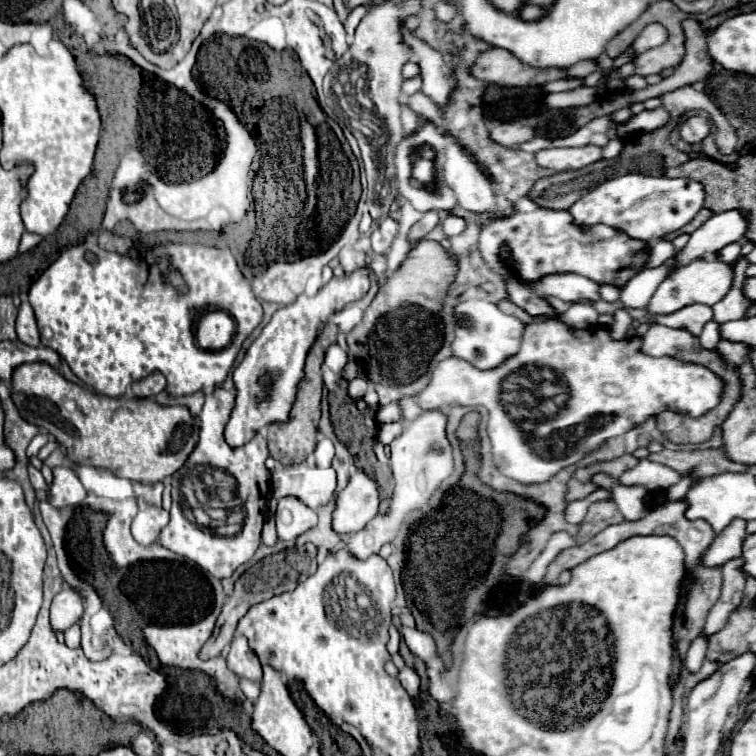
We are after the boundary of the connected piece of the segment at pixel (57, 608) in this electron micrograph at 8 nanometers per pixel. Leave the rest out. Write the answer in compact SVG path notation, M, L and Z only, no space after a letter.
M64 590L54 596L50 606L52 632L66 632L82 618L82 596L74 590Z

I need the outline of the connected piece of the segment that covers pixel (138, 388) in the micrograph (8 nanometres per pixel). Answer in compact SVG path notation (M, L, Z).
M154 372L154 374L148 376L144 382L134 384L134 386L132 386L134 396L136 396L136 398L154 398L156 392L160 392L162 388L166 388L166 380L160 378L160 382L158 382L158 376L160 376L160 374Z

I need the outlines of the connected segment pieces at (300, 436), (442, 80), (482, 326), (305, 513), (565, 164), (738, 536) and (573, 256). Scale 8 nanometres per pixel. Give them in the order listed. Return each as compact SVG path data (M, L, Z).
M332 322L324 324L322 330L318 332L310 352L308 352L308 362L304 366L304 378L298 384L298 392L296 392L296 402L292 404L290 416L286 422L274 422L268 426L268 448L270 448L270 456L282 464L298 464L304 462L304 458L308 454L314 452L316 446L316 426L320 420L320 400L322 400L322 362L324 362L324 354L326 348L336 342L336 326Z
M406 24L400 26L400 32L402 32L404 42L414 52L412 60L420 66L420 78L422 78L420 90L438 106L446 104L446 96L450 96L450 88L454 88L454 76L452 76L448 64L444 62L442 54L438 50L434 50L428 42L416 38L406 28Z
M464 300L458 306L454 306L454 316L464 322L454 328L454 340L452 340L452 354L456 358L462 358L470 362L478 370L492 370L504 364L508 358L516 356L520 350L522 334L526 324L522 324L516 316L508 316L498 310L496 304L488 300Z
M290 498L278 502L278 510L274 518L276 518L278 540L282 542L296 540L300 534L314 528L318 522L316 512L312 508L304 506L300 500L290 500Z
M582 146L582 148L544 148L534 154L542 168L552 168L556 172L580 170L602 158L602 148Z
M732 520L720 534L716 534L714 542L702 556L702 564L706 568L724 566L728 560L734 560L742 554L742 540L746 538L746 520Z
M536 208L532 212L516 212L512 218L498 218L498 220L480 220L480 238L478 238L478 250L484 258L484 262L498 272L500 276L506 276L506 268L502 268L502 262L498 260L498 248L502 242L508 242L510 252L514 260L520 264L520 276L530 282L538 282L538 276L546 276L546 272L574 272L580 276L586 276L598 284L612 284L622 286L626 284L634 274L638 274L644 268L644 262L650 254L650 244L644 240L630 240L628 236L622 236L622 232L614 232L614 228L588 228L586 232L574 228L570 224L570 214L566 210L548 210L548 208Z

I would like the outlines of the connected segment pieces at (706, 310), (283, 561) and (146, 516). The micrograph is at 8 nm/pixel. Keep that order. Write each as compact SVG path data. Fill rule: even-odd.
M692 304L690 308L682 308L670 316L652 316L656 322L670 326L670 328L684 328L692 336L700 336L704 324L708 324L712 316L712 308L704 304Z
M304 544L304 546L294 546L294 548L288 548L278 554L272 554L272 556L266 556L264 560L260 560L258 564L254 564L250 570L246 570L236 582L234 582L234 590L232 594L226 598L224 602L224 608L216 620L216 626L214 626L214 632L212 636L208 638L208 642L200 648L198 652L198 658L202 660L210 660L214 656L218 656L232 640L234 636L234 628L238 624L238 620L248 612L250 606L254 604L260 604L264 600L270 600L272 596L278 596L286 590L294 590L298 586L298 582L304 582L308 576L312 576L316 572L316 546L314 544Z
M142 504L136 520L132 522L132 536L138 540L138 544L154 544L158 540L158 532L168 524L168 512L156 506Z

